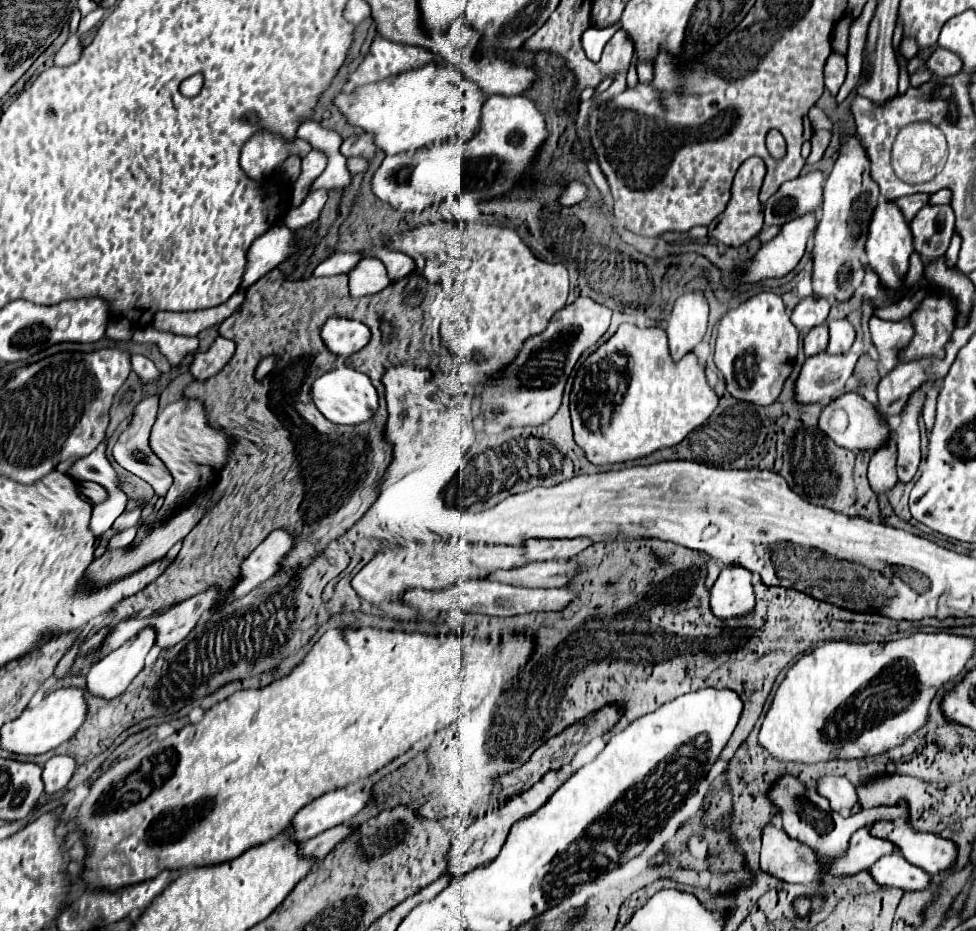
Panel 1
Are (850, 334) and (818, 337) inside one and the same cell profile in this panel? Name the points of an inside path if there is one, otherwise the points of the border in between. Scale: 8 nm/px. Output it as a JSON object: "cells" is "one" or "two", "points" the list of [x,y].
{"cells":"two","points":[[827,352],[828,343],[830,340],[828,324]]}

